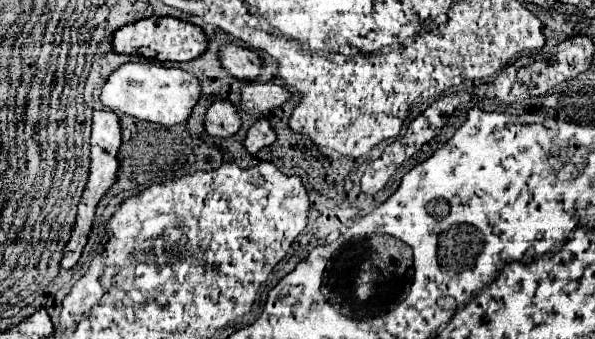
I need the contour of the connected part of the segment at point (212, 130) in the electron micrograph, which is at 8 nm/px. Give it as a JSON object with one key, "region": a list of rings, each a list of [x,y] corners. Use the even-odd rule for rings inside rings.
{"region":[[[217,100],[209,106],[205,116],[205,130],[211,136],[233,136],[241,128],[237,108],[227,100]]]}

